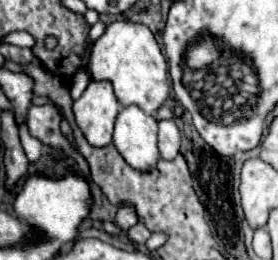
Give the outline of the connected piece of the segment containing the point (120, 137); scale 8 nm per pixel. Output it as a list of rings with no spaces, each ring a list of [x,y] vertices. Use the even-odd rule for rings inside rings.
[[[137,106],[121,108],[115,120],[113,144],[137,170],[153,170],[159,160],[157,150],[157,120]]]

